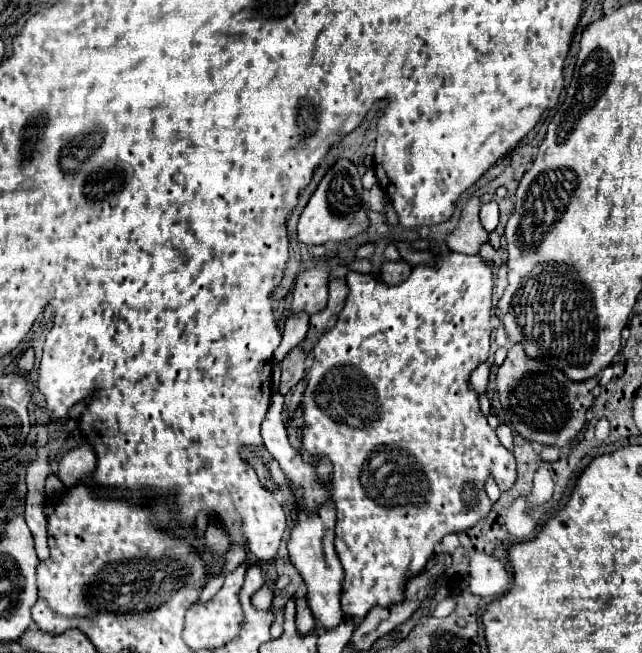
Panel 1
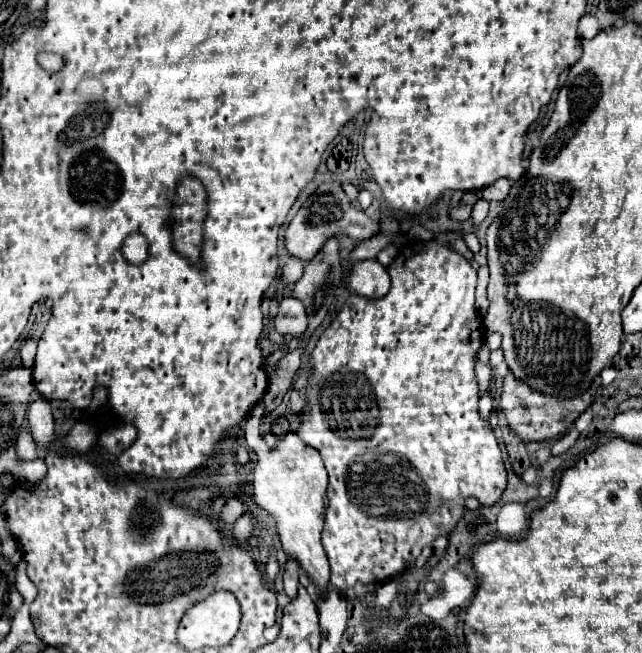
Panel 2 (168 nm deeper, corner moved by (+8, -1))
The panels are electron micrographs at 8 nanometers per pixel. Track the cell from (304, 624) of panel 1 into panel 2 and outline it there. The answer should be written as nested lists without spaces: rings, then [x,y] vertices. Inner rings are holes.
[[[288,559],[284,571],[284,593],[288,595],[288,599],[296,599],[298,595],[298,565],[292,559]]]

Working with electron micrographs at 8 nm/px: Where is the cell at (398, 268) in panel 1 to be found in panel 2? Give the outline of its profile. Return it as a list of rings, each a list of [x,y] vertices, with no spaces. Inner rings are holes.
[[[360,261],[352,267],[350,289],[364,297],[382,297],[390,289],[390,275],[378,261]]]

